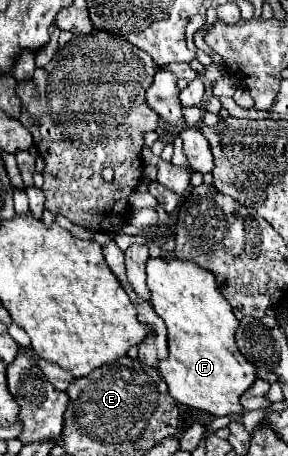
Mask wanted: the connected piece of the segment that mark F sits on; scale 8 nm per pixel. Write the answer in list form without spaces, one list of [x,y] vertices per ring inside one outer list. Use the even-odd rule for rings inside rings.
[[[148,259],[146,283],[152,293],[152,305],[168,327],[168,359],[160,361],[158,371],[176,403],[206,411],[214,417],[242,415],[240,397],[256,379],[256,367],[238,351],[234,333],[238,319],[230,303],[218,291],[210,271],[190,261]]]

